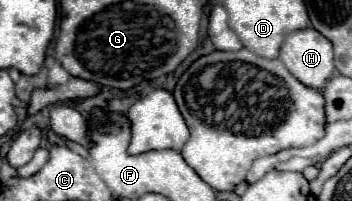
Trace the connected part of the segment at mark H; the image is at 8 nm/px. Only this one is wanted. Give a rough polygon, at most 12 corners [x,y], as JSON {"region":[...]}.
{"region":[[313,27],[291,31],[279,59],[311,89],[335,71],[333,45]]}

